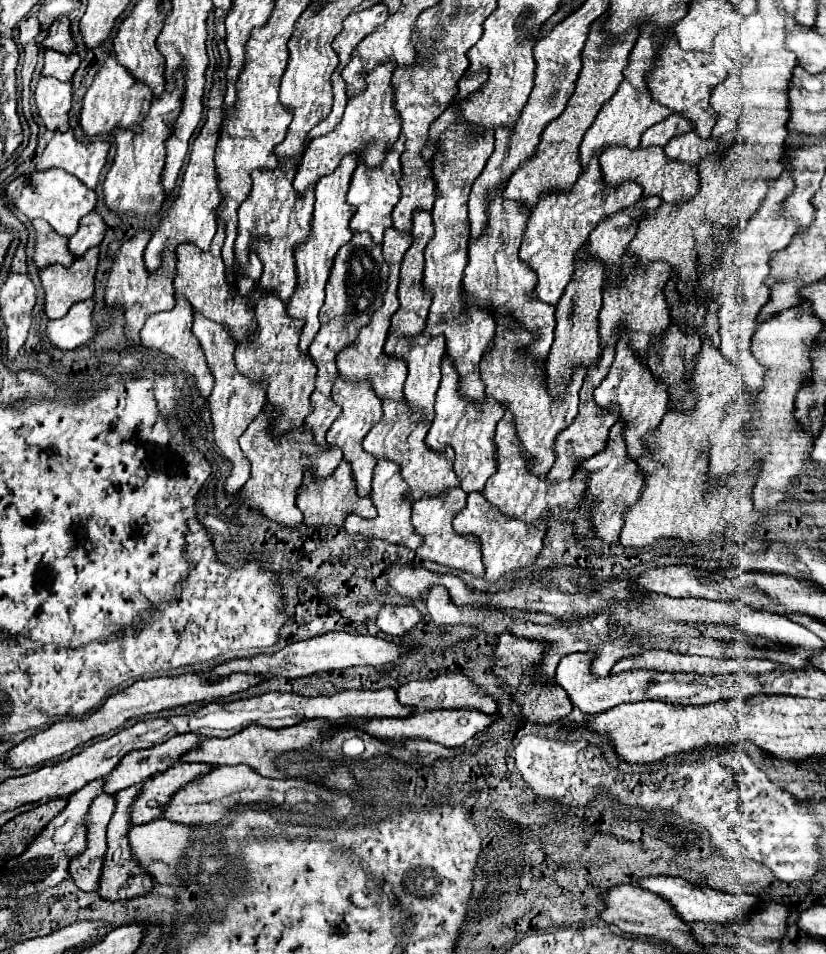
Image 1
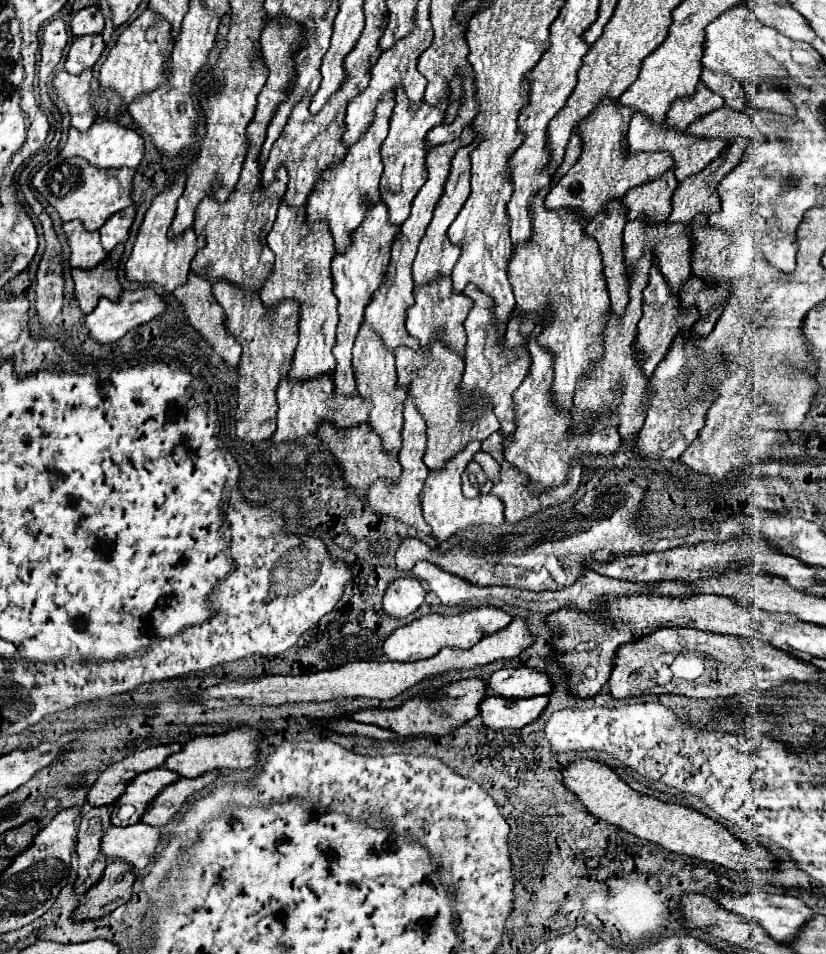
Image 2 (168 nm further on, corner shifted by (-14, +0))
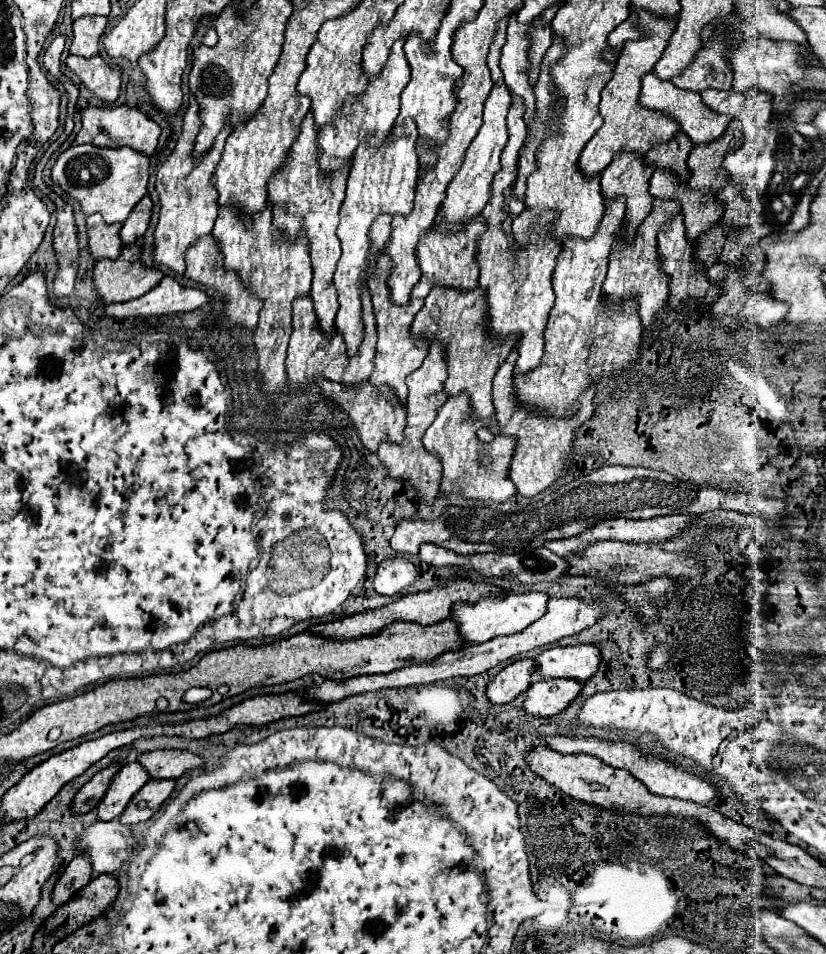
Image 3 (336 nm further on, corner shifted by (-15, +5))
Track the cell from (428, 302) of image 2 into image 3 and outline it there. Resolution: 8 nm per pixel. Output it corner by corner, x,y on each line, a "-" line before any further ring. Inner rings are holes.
478,215
460,233
436,235
432,229
422,237
416,257
420,267
420,281
412,289
410,299
426,299
434,287
456,287
458,291
474,291
478,287
478,265
474,261
476,239
484,231
484,219

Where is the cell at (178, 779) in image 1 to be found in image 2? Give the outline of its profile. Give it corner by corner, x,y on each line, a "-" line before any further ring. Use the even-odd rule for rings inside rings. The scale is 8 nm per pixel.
155,768
149,772
143,772
139,776
135,776
131,780
131,784
127,784
125,792
119,796
117,804
133,804
137,808
137,812
133,814
133,818
129,822
121,822
121,826
125,824
135,824
139,822
139,818
143,816
143,812
147,810
147,804
163,790
163,786
167,786
171,780
179,780
179,776
175,776
175,772
167,772
165,768

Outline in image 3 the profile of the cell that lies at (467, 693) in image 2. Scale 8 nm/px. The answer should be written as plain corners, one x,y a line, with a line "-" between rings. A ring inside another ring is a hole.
524,659
504,667
486,687
488,701
492,705
502,705
502,703
510,703
514,697
524,693
534,673
532,663
534,663
532,659

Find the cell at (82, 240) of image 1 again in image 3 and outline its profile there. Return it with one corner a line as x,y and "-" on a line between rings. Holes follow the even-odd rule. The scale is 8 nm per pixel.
144,197
132,209
132,215
128,215
128,219
122,223
122,229
120,229
120,239
122,239
124,245
134,243
138,237
144,235
144,231
148,227
148,221
150,221
150,209
152,209
150,197

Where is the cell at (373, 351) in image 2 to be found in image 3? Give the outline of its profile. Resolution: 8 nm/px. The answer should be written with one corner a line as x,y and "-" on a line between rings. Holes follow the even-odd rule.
380,255
378,259
378,269
376,273
370,277
368,281
368,289
370,289
370,297
372,297
372,305
374,305
374,317
376,317
376,333
378,333
378,343
376,343
376,369
370,377
370,383
376,385
376,387
390,387
394,389
398,401
404,405
406,403
406,395
408,395
408,389
406,389
406,375
410,375
412,371
416,371
424,357
428,355
428,343
424,341
414,341
410,337
410,323
414,319
414,315
420,311
420,307
424,305
422,299
414,299
410,301
406,307
400,307
400,305
394,305
390,303
388,299
388,287
386,287
386,271
388,271
388,257
386,255

